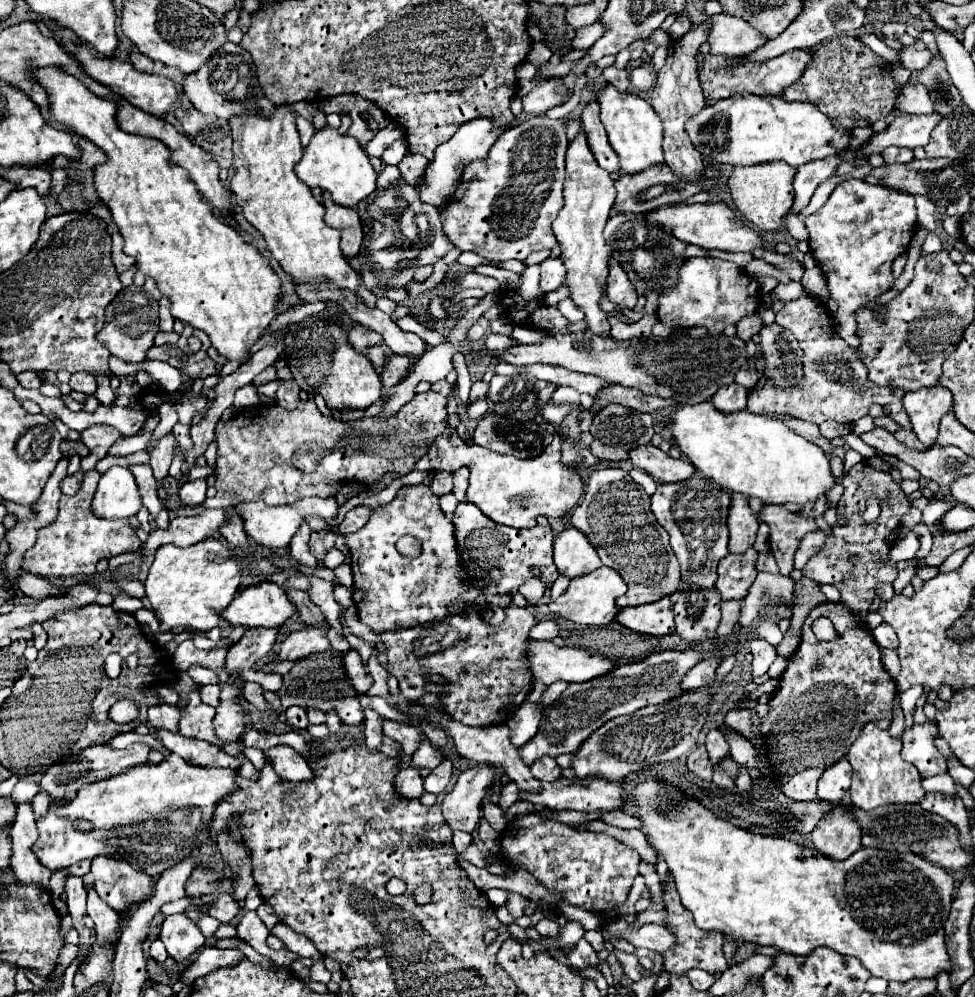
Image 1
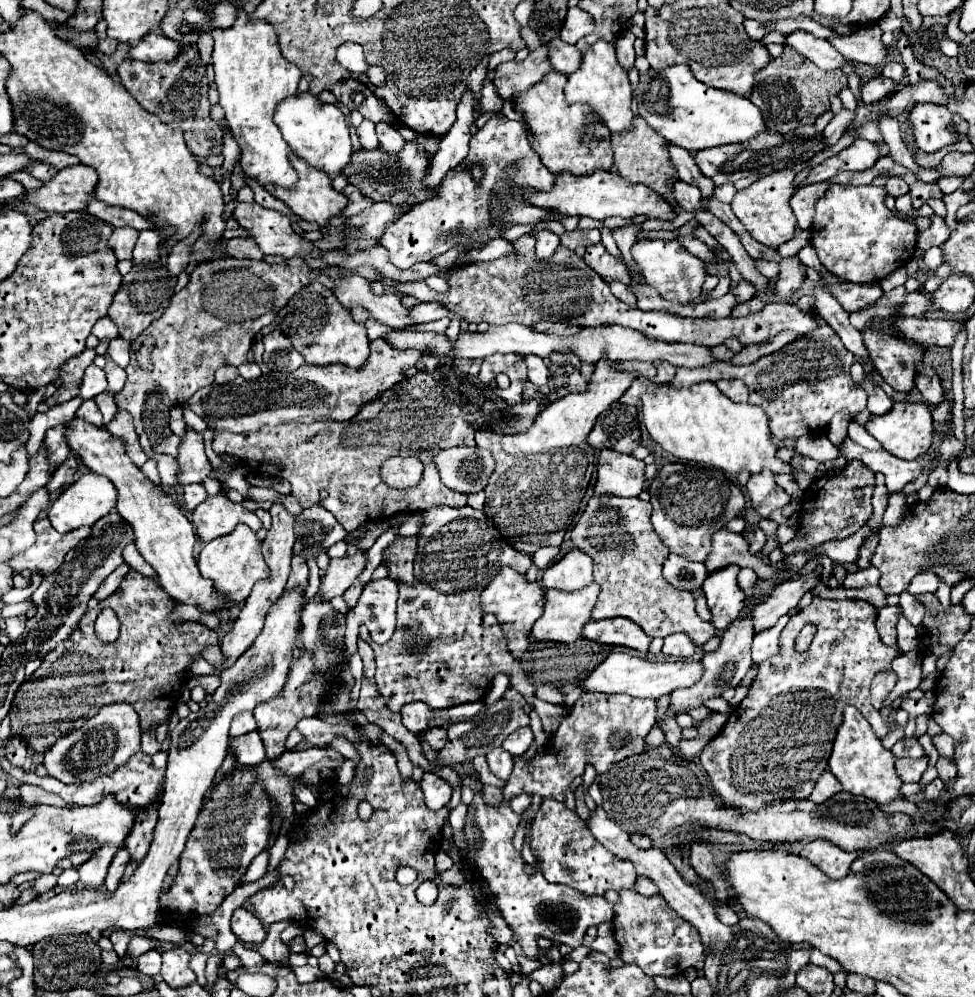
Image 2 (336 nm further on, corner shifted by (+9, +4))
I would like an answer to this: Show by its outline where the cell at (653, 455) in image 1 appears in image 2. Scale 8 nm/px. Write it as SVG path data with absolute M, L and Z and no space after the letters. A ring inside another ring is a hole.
M602 449L598 457L596 495L612 493L618 497L638 497L644 489L646 463L612 449Z

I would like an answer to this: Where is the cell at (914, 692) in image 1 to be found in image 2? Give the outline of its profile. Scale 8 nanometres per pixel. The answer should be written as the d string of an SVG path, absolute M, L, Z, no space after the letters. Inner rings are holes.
M910 737L910 739L900 739L892 747L892 753L896 757L912 757L912 759L918 759L920 755L924 755L924 749L920 747L920 743L918 743L916 737Z

